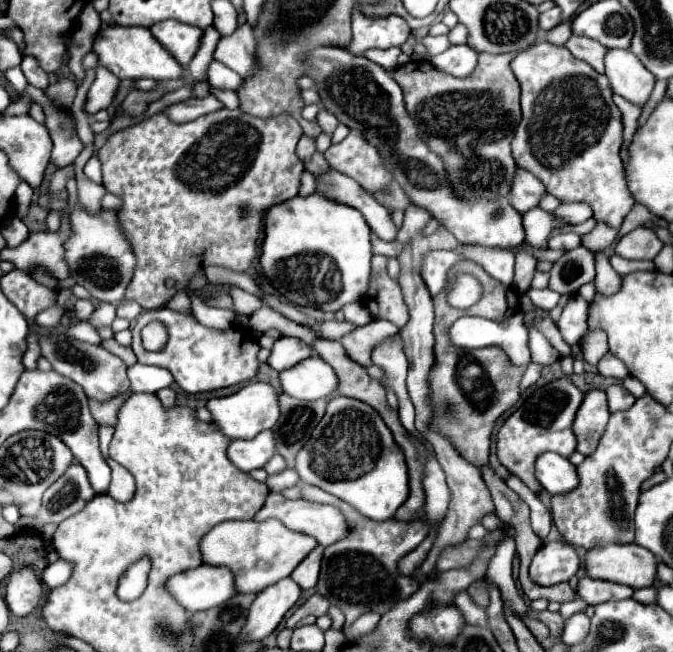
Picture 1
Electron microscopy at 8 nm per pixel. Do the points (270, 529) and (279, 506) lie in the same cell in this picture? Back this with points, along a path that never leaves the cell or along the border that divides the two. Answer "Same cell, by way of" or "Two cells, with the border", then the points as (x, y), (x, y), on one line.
Two cells, with the border (254, 519), (257, 521), (277, 519), (277, 521), (283, 522), (290, 530), (309, 534), (312, 538), (316, 538), (319, 545)

